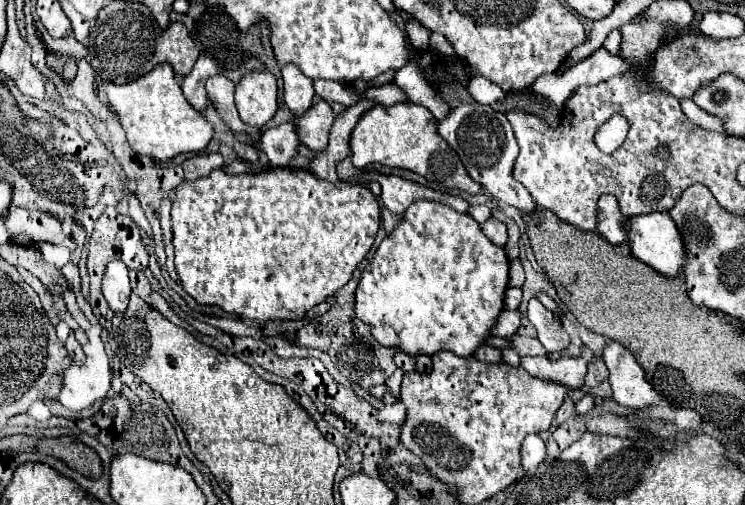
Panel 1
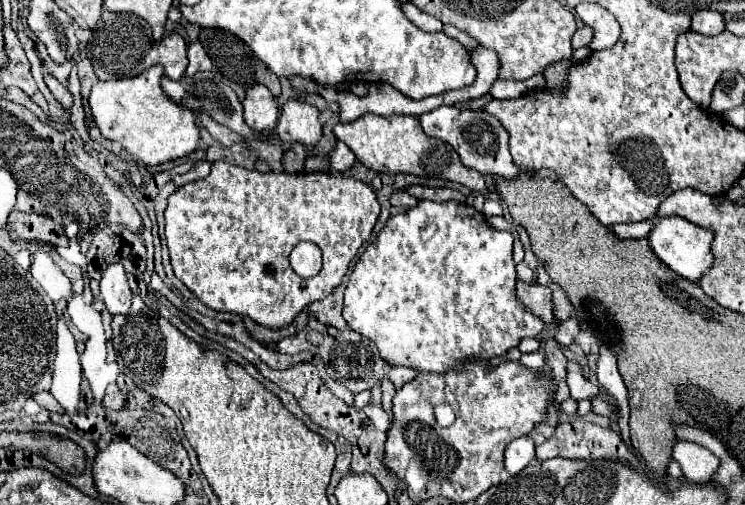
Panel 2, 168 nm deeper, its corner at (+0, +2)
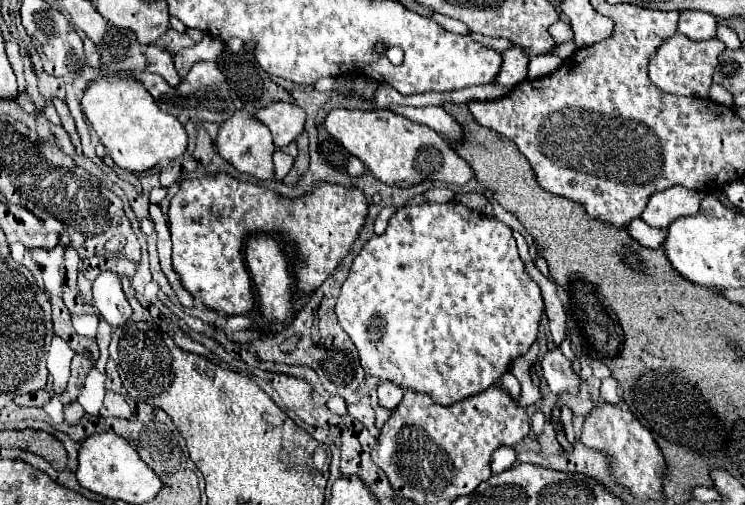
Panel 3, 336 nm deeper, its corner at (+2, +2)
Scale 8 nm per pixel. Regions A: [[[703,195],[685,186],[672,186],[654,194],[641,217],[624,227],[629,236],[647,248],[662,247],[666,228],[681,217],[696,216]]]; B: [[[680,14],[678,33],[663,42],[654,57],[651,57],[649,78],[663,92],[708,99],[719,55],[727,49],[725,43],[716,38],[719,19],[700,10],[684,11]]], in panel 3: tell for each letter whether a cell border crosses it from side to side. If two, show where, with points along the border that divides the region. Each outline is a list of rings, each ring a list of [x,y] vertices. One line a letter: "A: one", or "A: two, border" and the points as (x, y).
A: two, border (640, 217), (652, 227), (665, 229)
B: two, border (678, 33), (682, 32), (695, 40), (715, 38)

